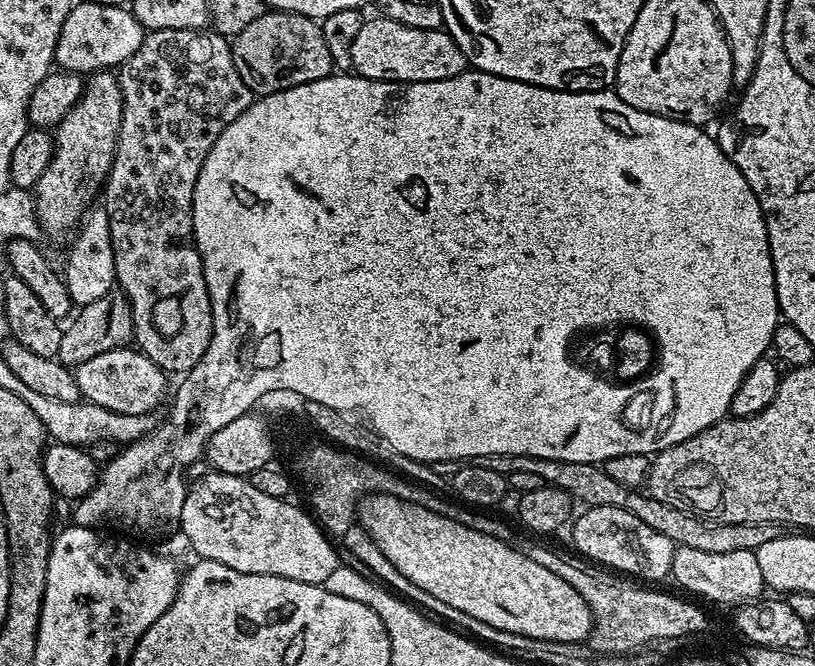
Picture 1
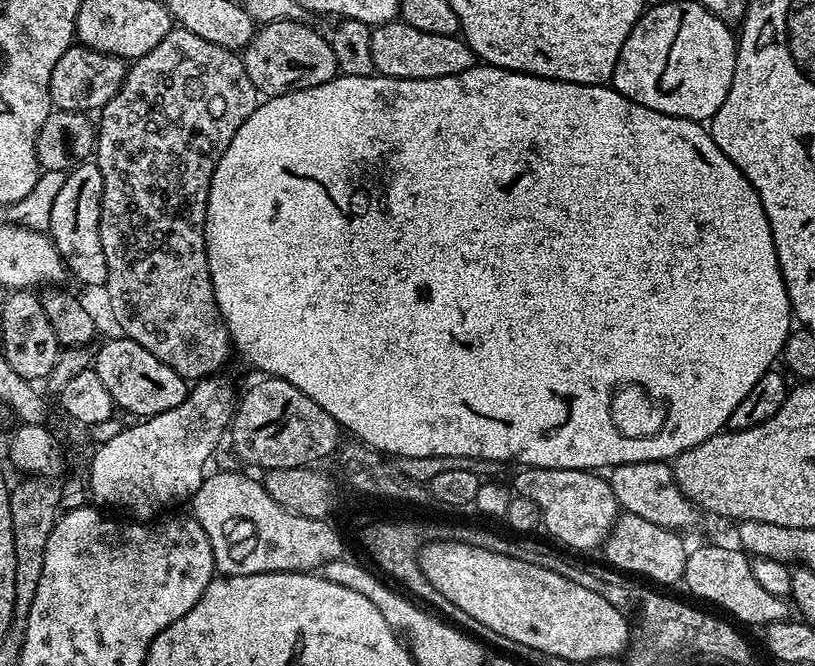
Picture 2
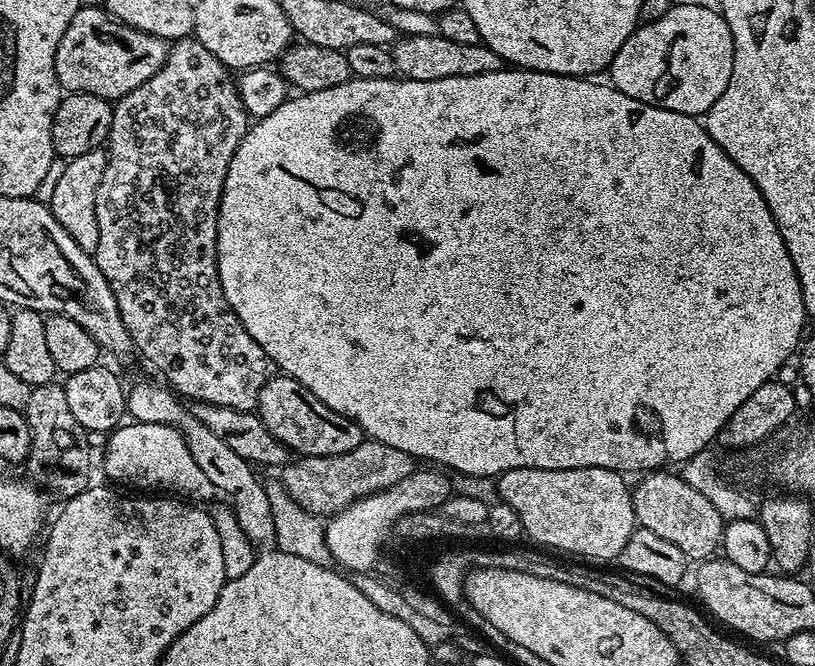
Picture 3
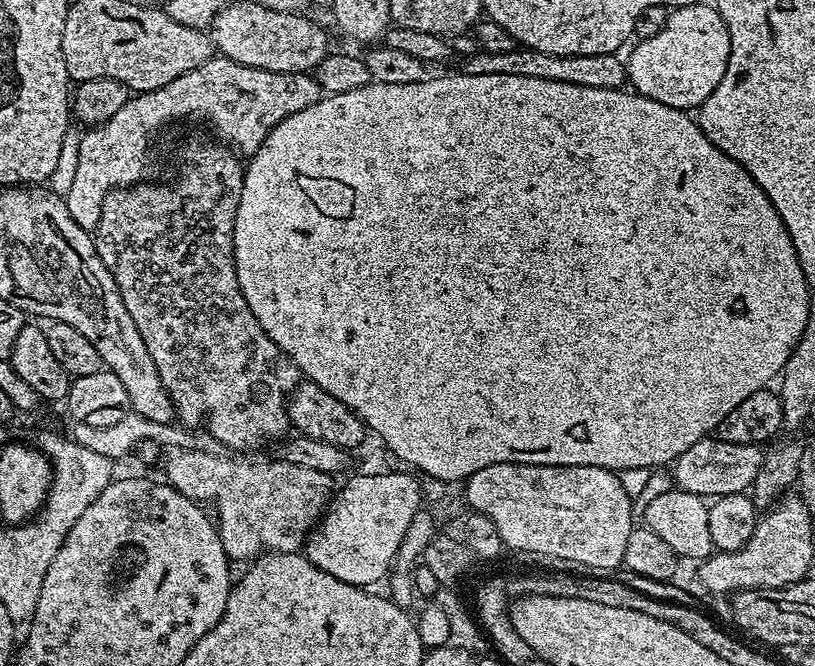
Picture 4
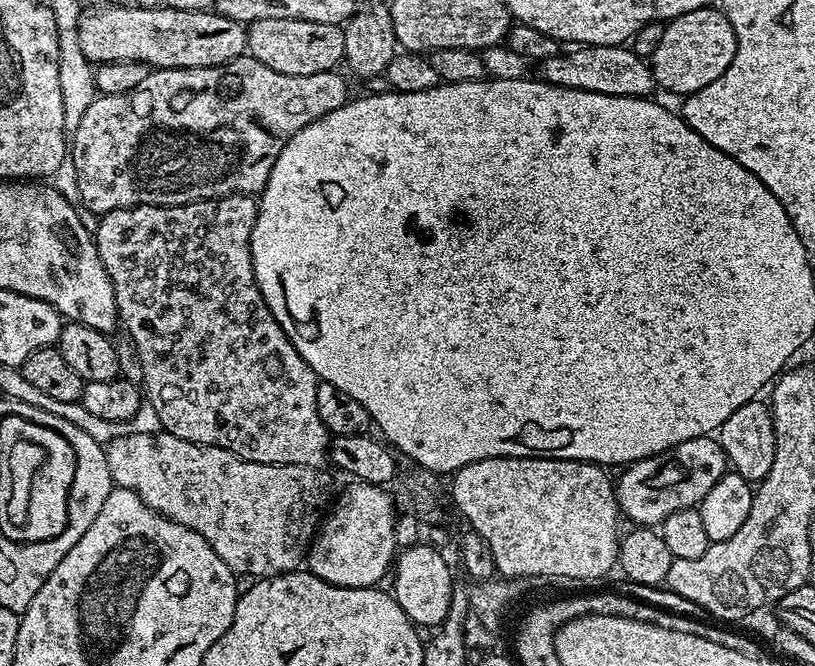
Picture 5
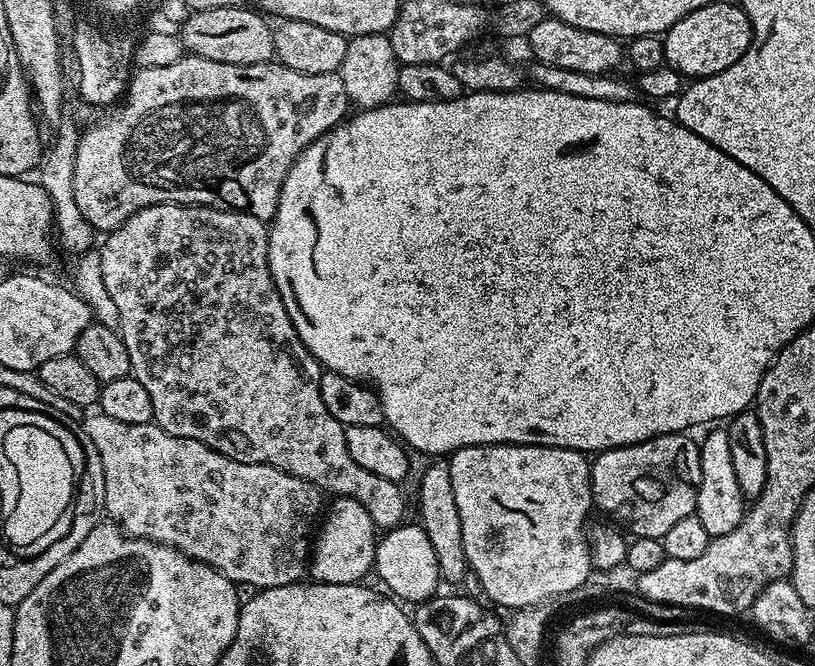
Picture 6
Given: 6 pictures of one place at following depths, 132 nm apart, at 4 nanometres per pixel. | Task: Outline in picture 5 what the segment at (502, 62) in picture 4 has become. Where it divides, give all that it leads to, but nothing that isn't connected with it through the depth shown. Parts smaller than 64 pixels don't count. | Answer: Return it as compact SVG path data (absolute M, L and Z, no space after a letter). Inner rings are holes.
M611 44L610 46L576 46L561 51L559 56L539 61L539 79L545 84L562 86L570 90L586 90L594 94L611 96L642 96L645 98L657 91L658 85L652 73L651 63L645 57L632 52L631 47Z

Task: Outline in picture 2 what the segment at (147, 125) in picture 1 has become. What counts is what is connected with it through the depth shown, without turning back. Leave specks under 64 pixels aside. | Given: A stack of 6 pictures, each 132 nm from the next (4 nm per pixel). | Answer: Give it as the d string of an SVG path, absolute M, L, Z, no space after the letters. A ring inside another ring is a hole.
M176 26L170 34L166 34L166 38L162 38L162 42L158 42L158 46L154 46L154 50L150 50L150 54L131 61L130 67L124 73L124 81L118 94L114 94L114 98L110 98L110 102L106 102L106 106L98 112L94 162L100 167L104 183L100 207L100 237L108 267L106 291L108 291L108 304L112 307L112 316L127 339L138 342L142 350L150 350L150 354L154 354L158 362L166 362L170 370L174 370L189 382L215 377L216 371L227 362L228 355L231 357L234 352L224 315L218 310L218 302L214 298L204 227L214 170L222 154L226 154L226 146L230 146L230 138L234 138L238 126L242 126L242 122L246 122L246 118L254 114L257 103L257 90L247 77L246 66L243 65L241 57L233 49L214 46L214 42L206 42L206 38L198 38L198 34L190 34L190 30Z

